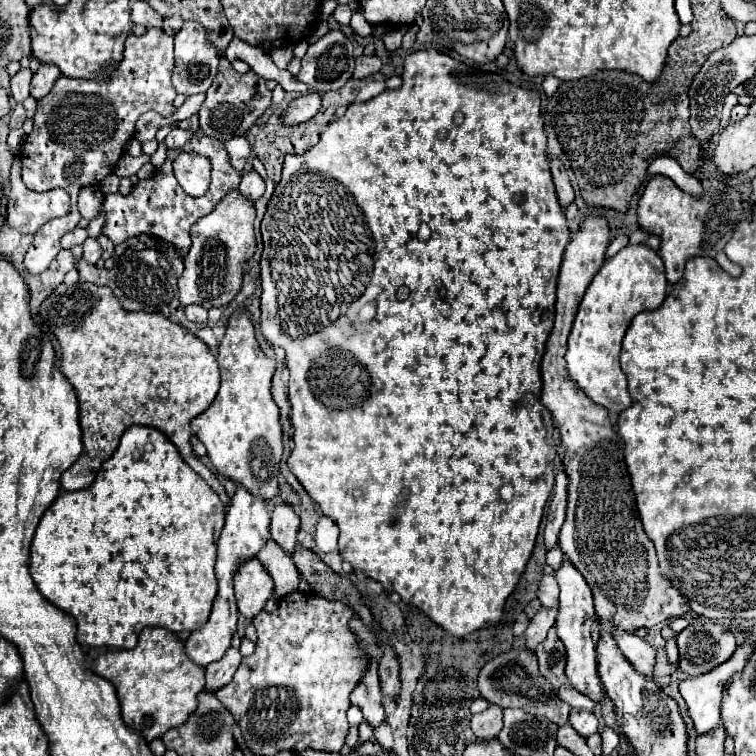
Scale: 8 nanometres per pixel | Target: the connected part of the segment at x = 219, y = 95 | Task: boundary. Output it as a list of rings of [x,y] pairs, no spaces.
[[[222,55],[218,65],[218,75],[214,77],[210,89],[206,91],[206,101],[200,107],[200,129],[204,135],[218,141],[228,141],[236,135],[244,135],[272,105],[272,93],[266,89],[266,81],[252,69],[248,73],[236,73],[230,61]]]

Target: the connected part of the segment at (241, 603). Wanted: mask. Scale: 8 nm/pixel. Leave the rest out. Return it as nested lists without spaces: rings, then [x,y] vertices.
[[[252,557],[246,561],[246,565],[238,567],[238,573],[234,573],[234,587],[240,613],[252,619],[262,611],[264,603],[272,595],[274,583],[266,567],[256,557]]]

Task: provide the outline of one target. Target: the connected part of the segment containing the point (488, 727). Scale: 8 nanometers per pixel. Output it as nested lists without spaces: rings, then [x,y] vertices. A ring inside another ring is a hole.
[[[490,705],[490,709],[472,715],[470,727],[478,741],[490,741],[496,739],[500,729],[502,729],[502,709],[498,705]]]

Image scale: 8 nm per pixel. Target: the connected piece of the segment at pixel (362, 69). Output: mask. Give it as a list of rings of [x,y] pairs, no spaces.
[[[360,55],[356,59],[356,69],[354,69],[354,77],[356,79],[364,79],[368,75],[374,75],[378,73],[378,69],[382,67],[382,61],[376,57],[376,55]]]

